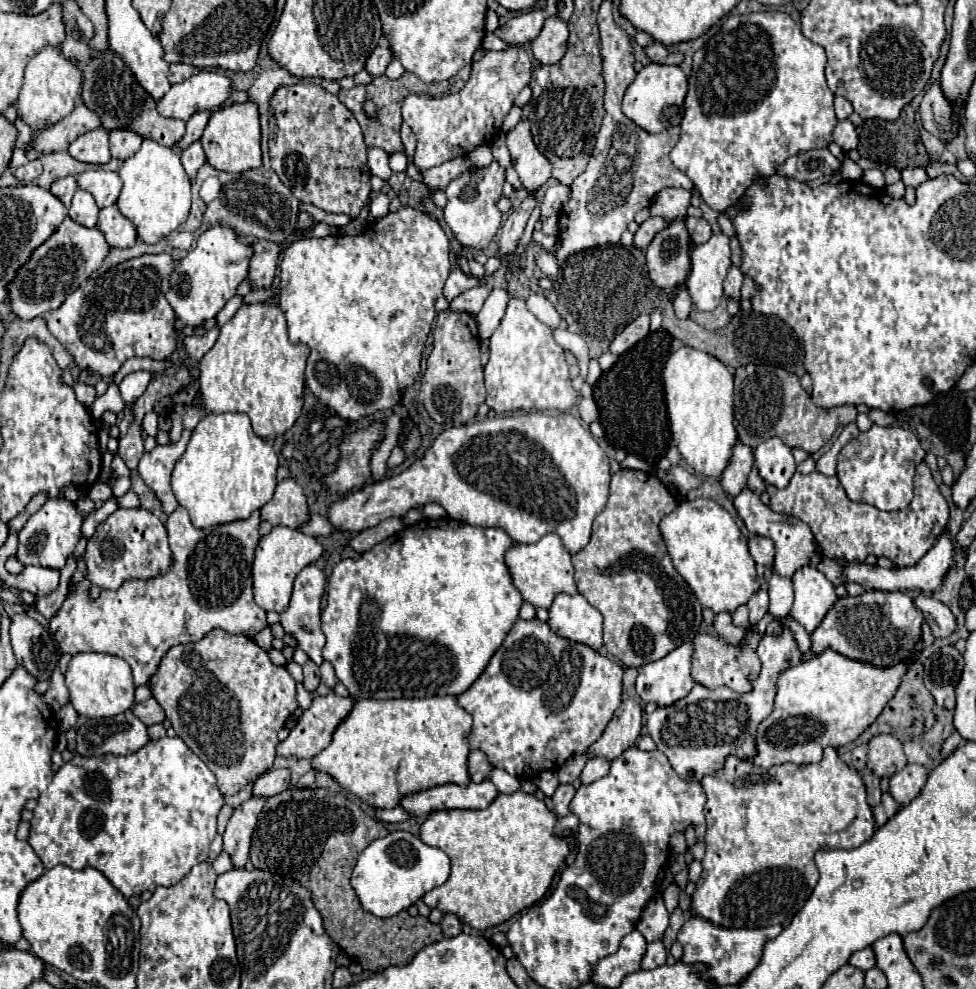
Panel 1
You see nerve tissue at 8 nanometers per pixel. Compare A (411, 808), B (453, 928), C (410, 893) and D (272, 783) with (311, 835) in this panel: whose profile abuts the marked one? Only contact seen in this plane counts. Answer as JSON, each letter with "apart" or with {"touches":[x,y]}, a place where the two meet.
{"A":"apart","B":{"touches":[442,930]},"C":{"touches":[355,890]},"D":{"touches":[279,792]}}

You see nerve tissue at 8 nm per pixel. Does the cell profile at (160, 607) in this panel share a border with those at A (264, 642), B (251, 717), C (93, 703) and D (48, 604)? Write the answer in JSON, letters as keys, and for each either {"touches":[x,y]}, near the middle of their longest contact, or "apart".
{"A":{"touches":[259,631]},"B":{"touches":[197,641]},"C":{"touches":[113,655]},"D":{"touches":[62,601]}}

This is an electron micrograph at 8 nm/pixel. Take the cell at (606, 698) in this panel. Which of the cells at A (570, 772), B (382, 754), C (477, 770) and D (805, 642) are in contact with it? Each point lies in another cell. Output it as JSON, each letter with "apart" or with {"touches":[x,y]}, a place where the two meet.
{"A":{"touches":[570,757]},"B":{"touches":[471,717]},"C":{"touches":[485,755]},"D":"apart"}

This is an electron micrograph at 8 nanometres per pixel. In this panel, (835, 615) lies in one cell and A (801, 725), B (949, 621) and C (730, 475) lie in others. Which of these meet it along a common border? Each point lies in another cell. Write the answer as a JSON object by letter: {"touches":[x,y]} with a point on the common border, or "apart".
{"A":{"touches":[859,659]},"B":{"touches":[918,610]},"C":"apart"}

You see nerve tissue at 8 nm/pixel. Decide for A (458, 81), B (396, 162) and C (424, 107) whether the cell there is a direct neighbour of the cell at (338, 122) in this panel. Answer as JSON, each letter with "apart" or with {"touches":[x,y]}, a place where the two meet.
{"A":{"touches":[355,118]},"B":"apart","C":"apart"}

